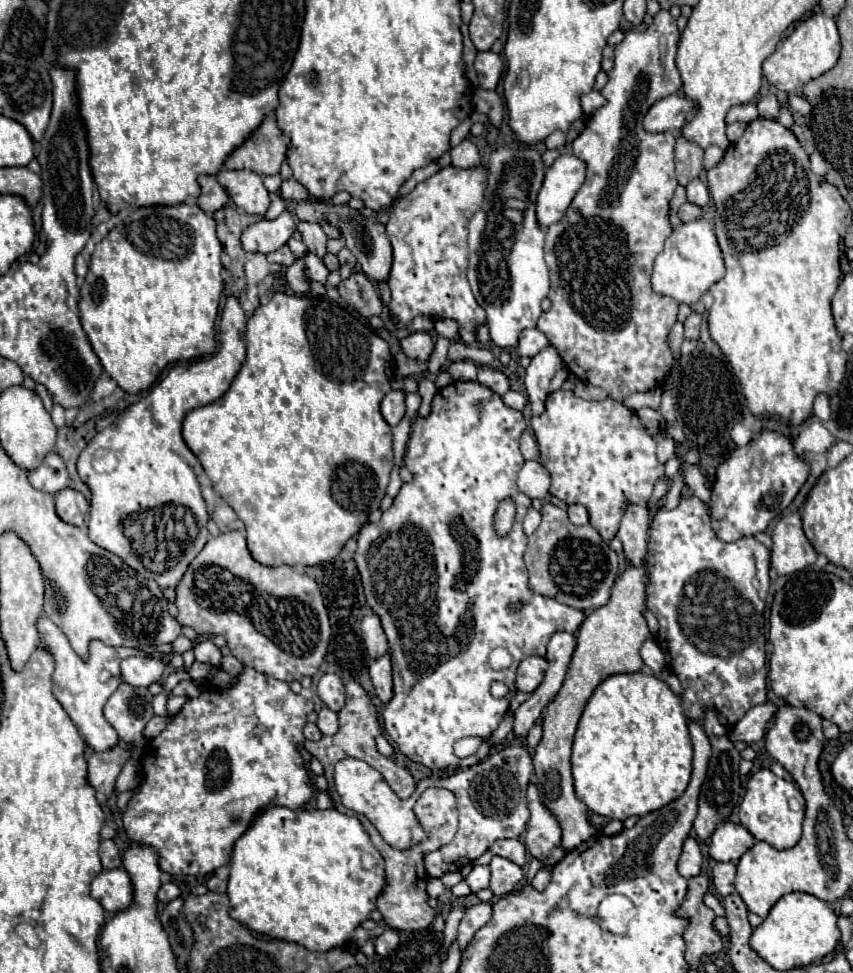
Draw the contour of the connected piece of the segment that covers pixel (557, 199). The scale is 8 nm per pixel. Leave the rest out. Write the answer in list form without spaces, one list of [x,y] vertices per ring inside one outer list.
[[[561,154],[549,166],[537,196],[537,220],[541,228],[547,230],[563,218],[581,182],[585,182],[585,162],[575,154]]]

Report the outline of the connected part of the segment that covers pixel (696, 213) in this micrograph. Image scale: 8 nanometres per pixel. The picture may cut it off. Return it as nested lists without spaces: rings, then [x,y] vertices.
[[[685,202],[681,208],[679,208],[679,218],[681,222],[691,222],[691,220],[697,220],[701,216],[701,208],[697,204],[691,204],[691,202]]]

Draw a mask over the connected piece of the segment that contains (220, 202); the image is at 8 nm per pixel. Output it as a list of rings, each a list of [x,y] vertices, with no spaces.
[[[201,174],[199,176],[199,184],[201,184],[201,194],[199,194],[197,204],[201,206],[201,210],[205,214],[213,214],[215,210],[223,208],[229,202],[229,196],[227,196],[225,188],[217,182],[215,176]]]

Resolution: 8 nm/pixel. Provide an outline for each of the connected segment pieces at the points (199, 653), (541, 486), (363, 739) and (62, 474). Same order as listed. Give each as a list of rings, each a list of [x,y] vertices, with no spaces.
[[[201,642],[199,646],[195,646],[195,660],[203,662],[203,664],[209,664],[211,668],[221,668],[221,650],[213,644],[213,642]]]
[[[537,460],[525,462],[525,466],[517,476],[519,490],[529,498],[539,498],[539,500],[543,500],[549,494],[549,482],[551,482],[551,476],[547,468]]]
[[[355,680],[347,682],[345,688],[347,688],[347,702],[345,702],[345,708],[339,712],[339,726],[341,726],[339,732],[337,732],[335,736],[323,736],[323,738],[317,740],[317,742],[305,742],[305,748],[323,764],[325,778],[327,778],[327,784],[329,784],[327,790],[329,790],[329,796],[331,796],[331,800],[333,800],[333,804],[335,804],[335,808],[337,808],[339,812],[343,812],[343,814],[355,814],[355,812],[351,812],[349,808],[345,808],[345,806],[341,804],[339,794],[337,794],[337,790],[335,790],[335,786],[333,786],[333,768],[335,768],[335,764],[337,764],[339,760],[343,760],[343,758],[359,758],[359,760],[369,762],[371,768],[379,770],[383,776],[389,776],[389,780],[391,780],[391,784],[395,784],[395,792],[397,792],[399,796],[411,796],[411,792],[415,790],[415,780],[413,780],[413,776],[407,772],[407,768],[397,766],[391,758],[381,756],[381,754],[377,752],[377,748],[375,748],[375,736],[381,732],[381,726],[379,726],[377,708],[373,706],[371,698],[369,698],[367,692],[363,690],[363,686],[357,684]]]
[[[49,452],[45,456],[43,464],[37,466],[37,470],[29,470],[29,482],[37,490],[43,490],[49,494],[57,494],[59,490],[63,490],[71,484],[65,462],[61,460],[61,456],[57,452]]]

